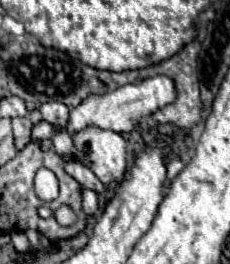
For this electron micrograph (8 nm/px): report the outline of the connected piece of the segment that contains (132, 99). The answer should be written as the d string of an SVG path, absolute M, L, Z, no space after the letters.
M156 76L136 84L126 84L126 86L120 86L118 90L112 90L110 94L90 94L90 98L84 98L78 106L70 108L66 132L76 134L78 130L84 130L86 126L98 126L102 130L130 134L144 116L154 114L156 110L164 108L166 104L172 104L174 100L176 100L176 86L174 86L174 80L166 76Z

